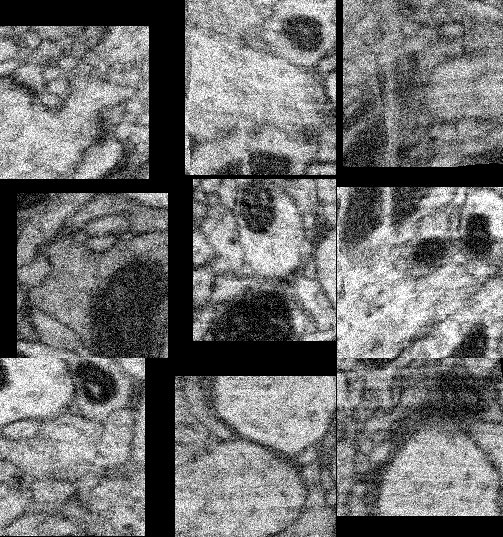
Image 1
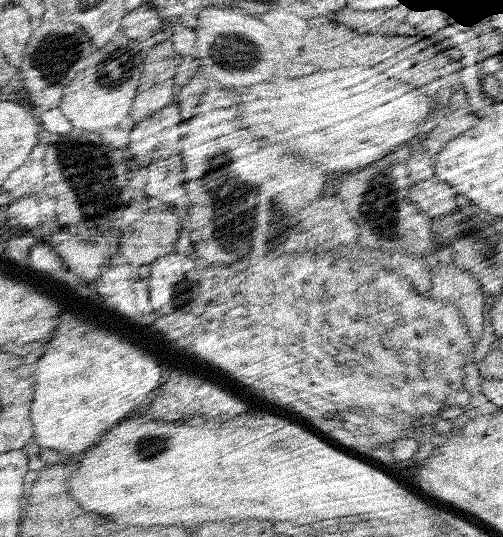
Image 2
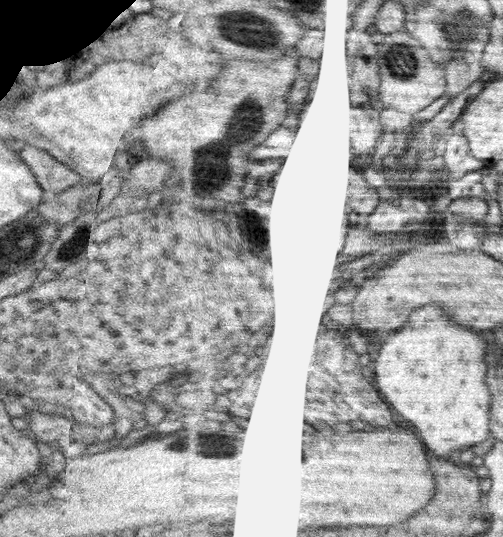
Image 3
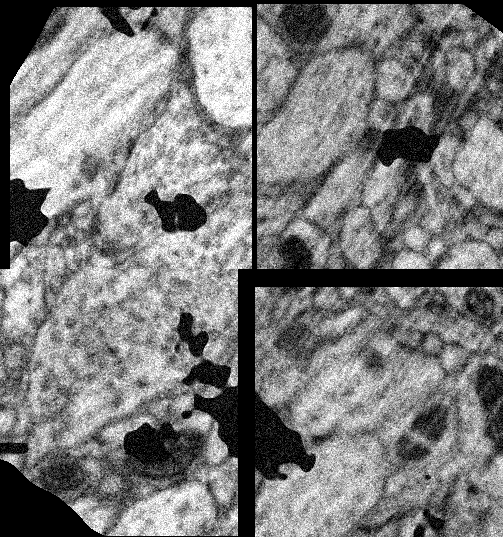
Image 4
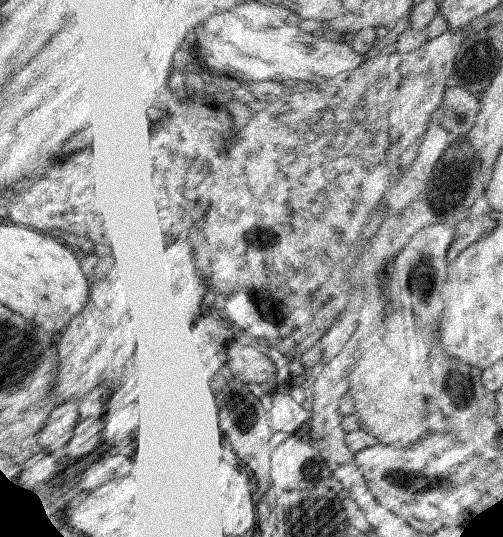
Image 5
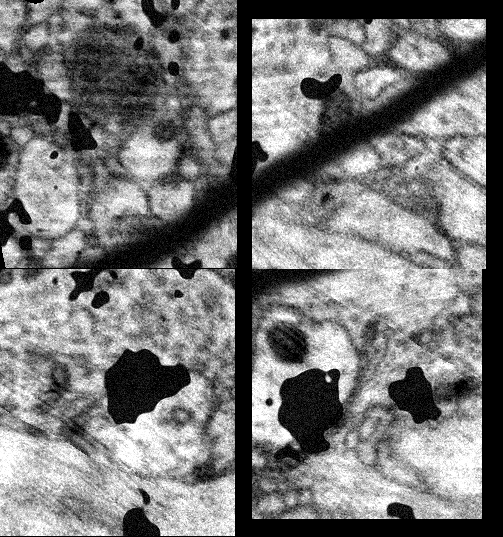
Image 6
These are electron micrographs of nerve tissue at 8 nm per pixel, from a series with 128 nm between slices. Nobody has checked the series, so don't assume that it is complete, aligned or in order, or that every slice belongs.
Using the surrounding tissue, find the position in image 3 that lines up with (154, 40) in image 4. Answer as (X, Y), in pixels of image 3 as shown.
(407, 477)

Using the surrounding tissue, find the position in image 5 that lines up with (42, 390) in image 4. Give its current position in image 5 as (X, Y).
(394, 67)

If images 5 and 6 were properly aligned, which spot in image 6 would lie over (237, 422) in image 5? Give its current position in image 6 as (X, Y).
(118, 230)

